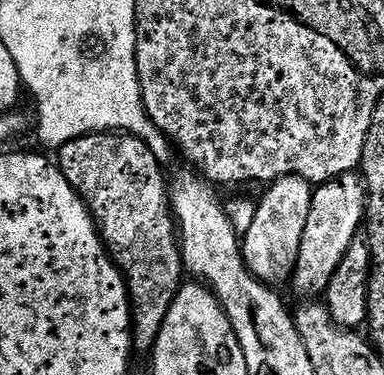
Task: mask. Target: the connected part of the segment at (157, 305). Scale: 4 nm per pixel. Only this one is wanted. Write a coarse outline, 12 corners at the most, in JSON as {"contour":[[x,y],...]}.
{"contour":[[121,131],[85,133],[56,164],[128,269],[132,309],[158,325],[176,229],[158,154]]}

